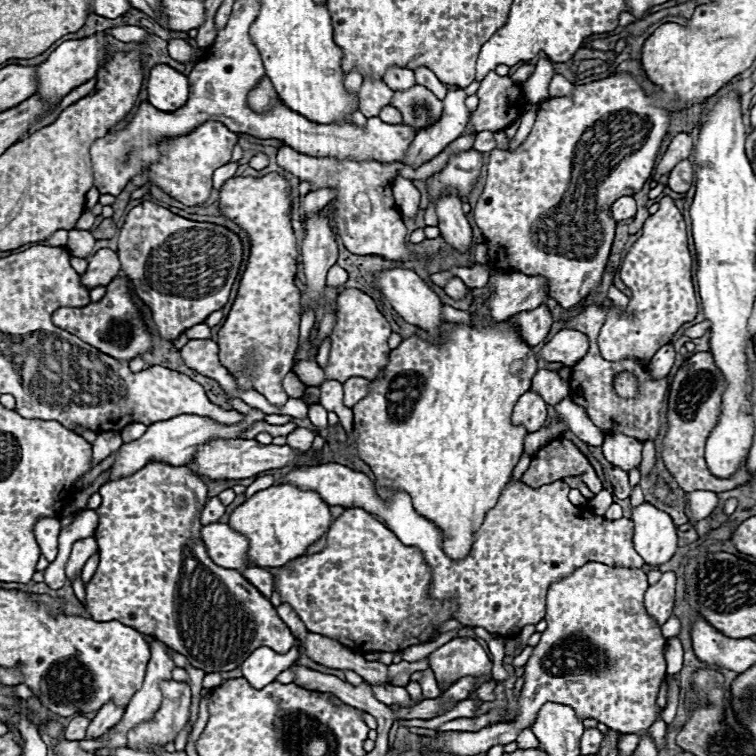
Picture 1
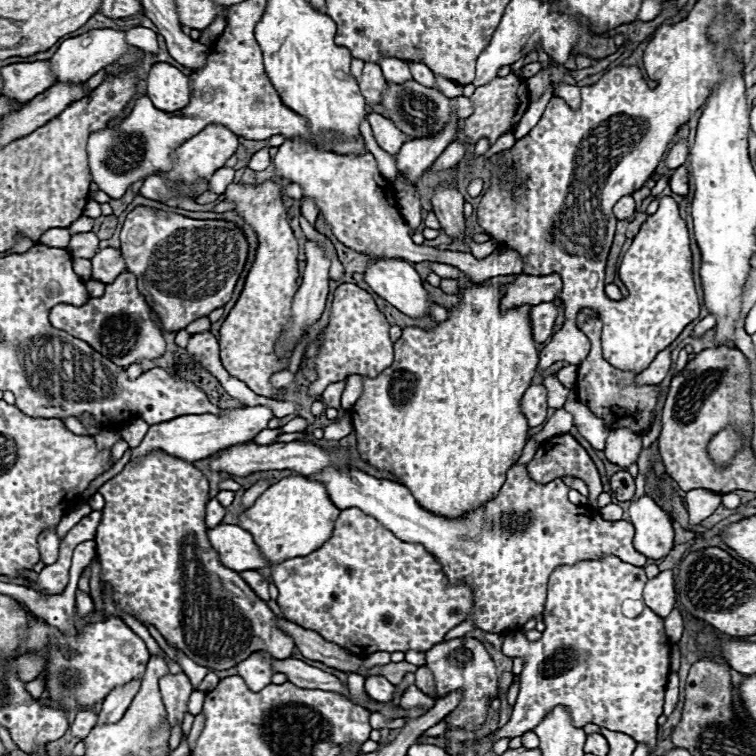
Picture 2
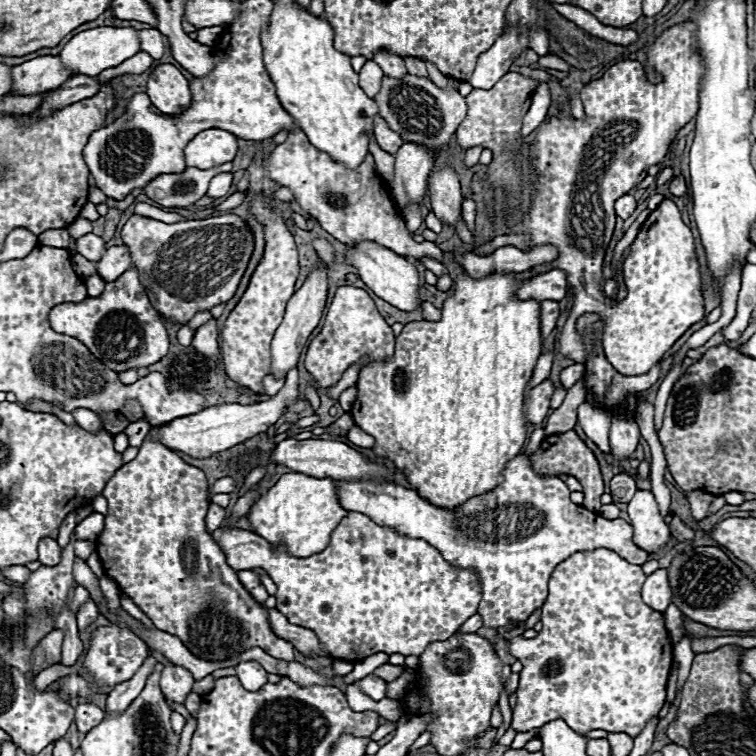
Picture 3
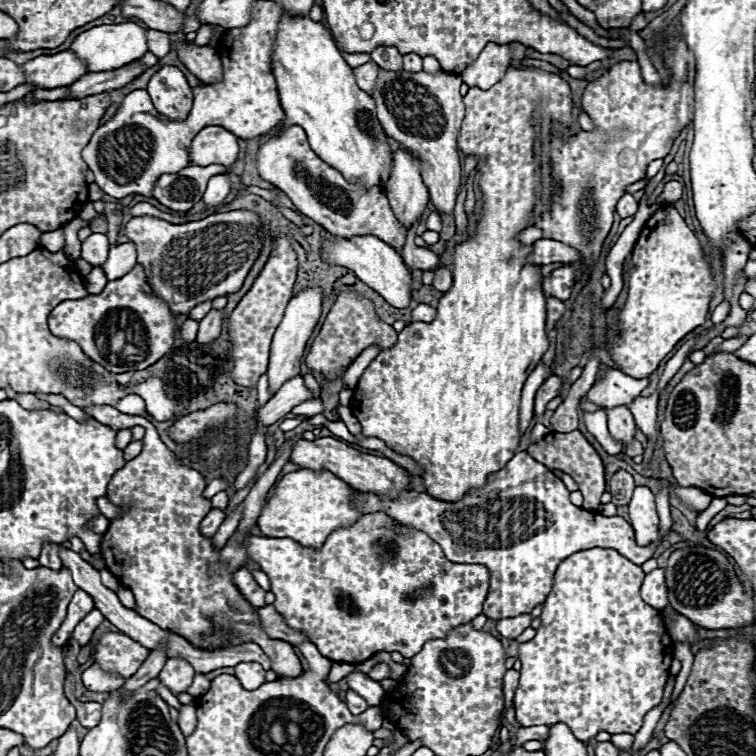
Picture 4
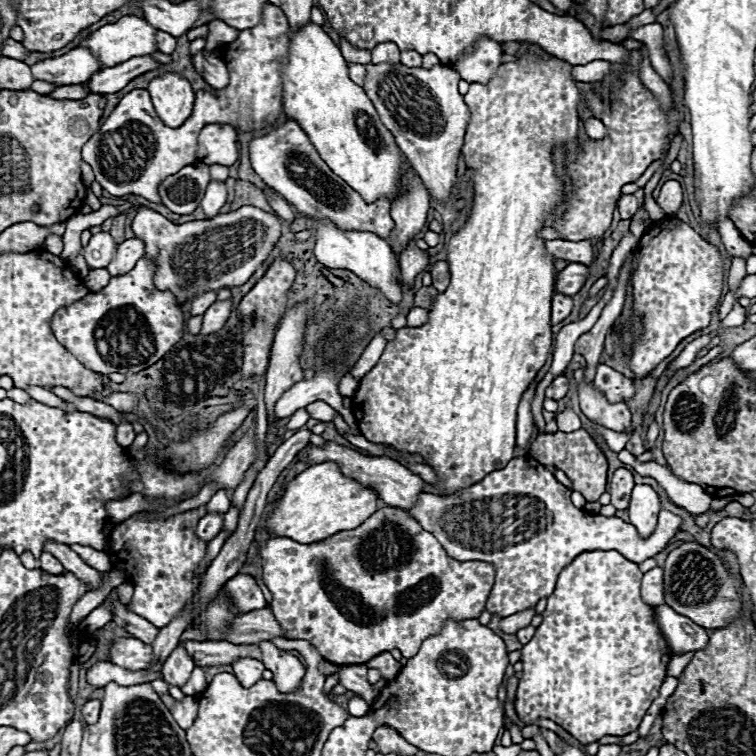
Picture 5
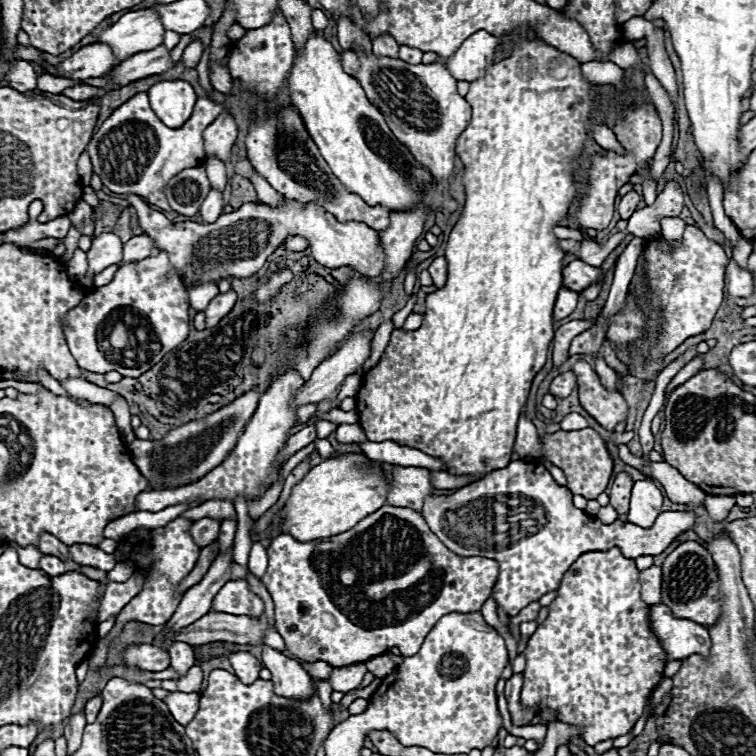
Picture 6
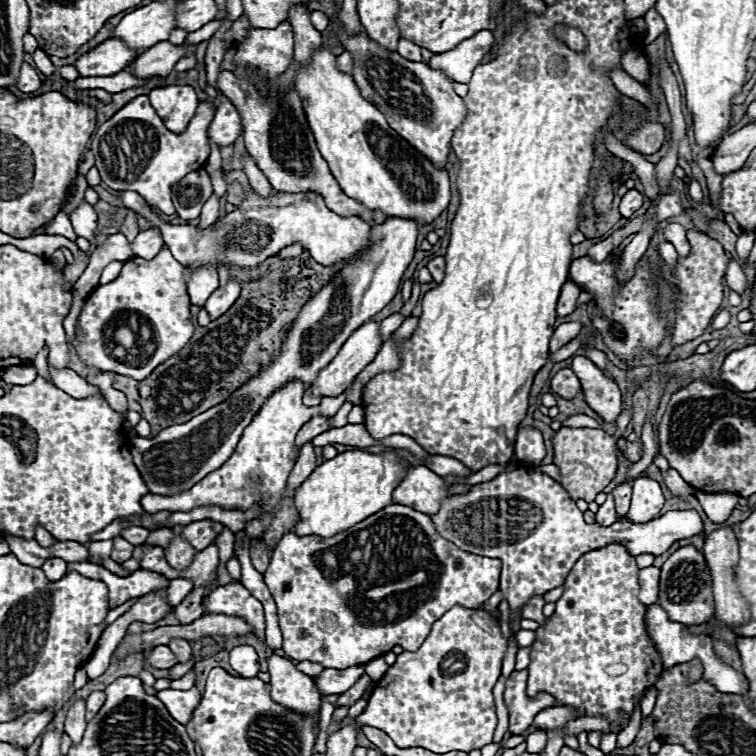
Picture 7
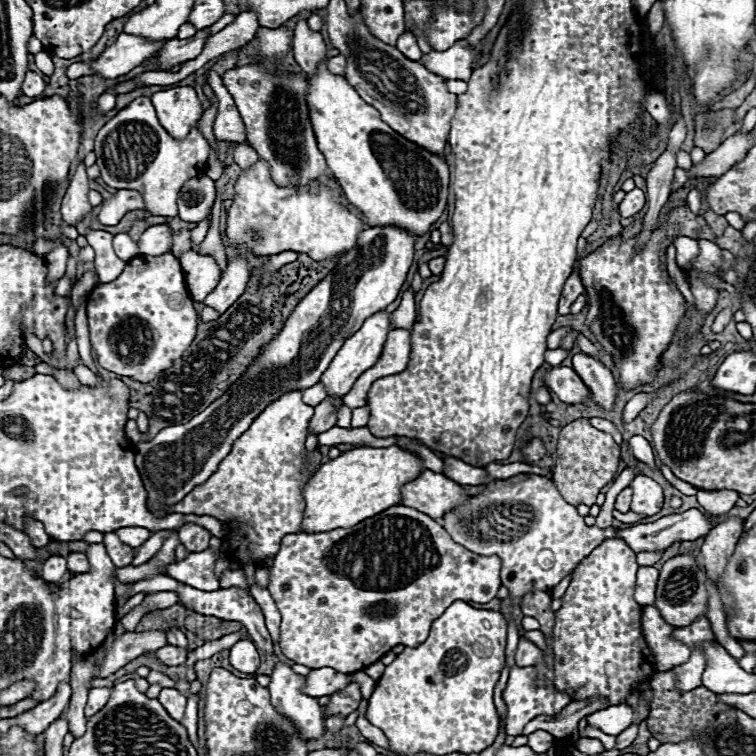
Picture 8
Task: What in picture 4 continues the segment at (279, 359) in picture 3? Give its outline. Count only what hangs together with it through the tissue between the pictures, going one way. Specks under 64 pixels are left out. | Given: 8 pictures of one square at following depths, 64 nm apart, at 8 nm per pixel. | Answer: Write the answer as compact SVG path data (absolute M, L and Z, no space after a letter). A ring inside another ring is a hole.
M306 288L302 292L298 292L286 306L286 314L280 322L280 326L274 332L272 338L272 348L270 348L270 366L268 366L268 380L270 380L270 388L272 392L276 392L286 380L290 380L292 376L300 374L300 360L306 348L306 342L312 334L312 330L318 324L322 312L322 288Z

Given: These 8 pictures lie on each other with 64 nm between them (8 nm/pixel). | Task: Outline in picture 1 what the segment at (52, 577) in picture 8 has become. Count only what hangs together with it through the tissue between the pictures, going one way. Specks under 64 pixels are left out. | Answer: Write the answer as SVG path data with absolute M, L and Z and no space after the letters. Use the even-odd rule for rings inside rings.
M38 518L38 522L34 524L36 542L38 542L38 546L40 546L40 550L48 562L52 562L56 558L60 528L62 526L60 526L58 518Z

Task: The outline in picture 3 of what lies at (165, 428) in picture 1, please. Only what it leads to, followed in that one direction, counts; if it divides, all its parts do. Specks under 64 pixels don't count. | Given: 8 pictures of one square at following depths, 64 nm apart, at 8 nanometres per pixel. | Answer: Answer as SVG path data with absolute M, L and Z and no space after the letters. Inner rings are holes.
M296 367L288 372L286 384L282 386L282 390L266 402L258 402L258 404L250 404L250 406L240 406L240 404L210 406L204 412L180 416L168 424L154 426L150 430L150 436L174 452L184 452L192 458L210 458L212 454L216 454L220 450L232 448L244 440L250 440L250 438L266 432L268 426L276 424L276 420L282 416L282 408L286 408L294 398L298 398L298 369Z

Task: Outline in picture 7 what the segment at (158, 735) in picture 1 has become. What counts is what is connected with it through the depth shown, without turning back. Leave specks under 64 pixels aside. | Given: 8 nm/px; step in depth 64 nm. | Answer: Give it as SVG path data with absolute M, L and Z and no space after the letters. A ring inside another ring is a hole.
M172 640L168 644L168 648L174 652L178 664L184 664L192 658L192 648L190 648L190 642L186 642L186 640Z

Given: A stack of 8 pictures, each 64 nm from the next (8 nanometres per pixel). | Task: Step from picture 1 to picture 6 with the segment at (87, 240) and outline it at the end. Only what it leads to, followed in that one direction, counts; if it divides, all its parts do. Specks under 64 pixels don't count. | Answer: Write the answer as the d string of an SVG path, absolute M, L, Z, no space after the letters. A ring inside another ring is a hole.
M104 232L92 238L92 246L86 252L88 254L88 264L90 264L90 274L96 274L110 264L118 264L122 256L122 242L116 234Z

